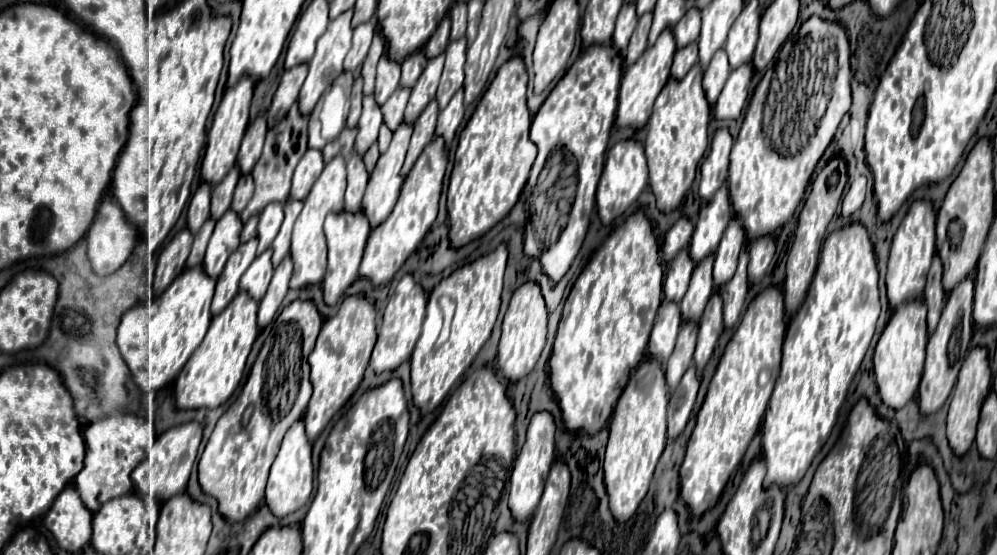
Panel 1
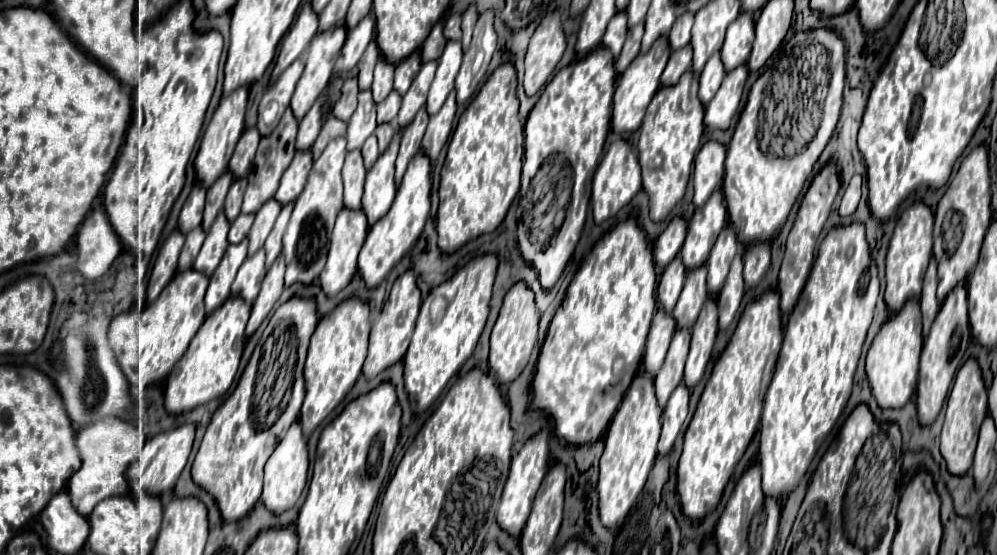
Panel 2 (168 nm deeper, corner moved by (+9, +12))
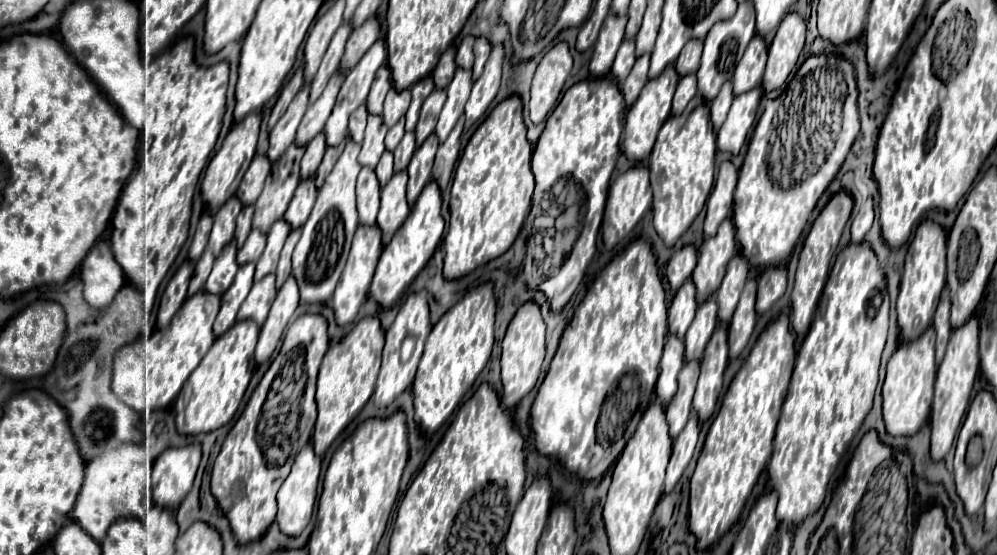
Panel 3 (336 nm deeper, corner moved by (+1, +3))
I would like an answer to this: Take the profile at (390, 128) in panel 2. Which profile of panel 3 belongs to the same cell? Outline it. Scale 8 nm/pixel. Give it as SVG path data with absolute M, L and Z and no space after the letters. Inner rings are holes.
M404 133L402 141L394 149L394 171L402 171L402 169L408 167L408 161L410 161L414 149L416 149L414 133Z

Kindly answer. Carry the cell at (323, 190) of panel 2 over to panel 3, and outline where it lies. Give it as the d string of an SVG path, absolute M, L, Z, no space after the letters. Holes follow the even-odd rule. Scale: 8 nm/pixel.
M348 141L344 153L340 155L334 169L330 171L324 185L320 187L316 205L308 221L302 225L302 237L292 255L292 275L296 277L300 287L300 303L328 301L344 269L344 261L346 261L344 257L350 251L352 235L358 227L356 197L354 197L354 185L360 171L360 163L356 159L358 153L360 153L360 145Z

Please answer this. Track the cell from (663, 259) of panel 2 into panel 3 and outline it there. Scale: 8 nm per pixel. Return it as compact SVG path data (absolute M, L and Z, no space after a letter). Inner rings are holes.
M684 245L680 251L676 251L668 265L666 265L666 279L672 287L672 291L676 291L684 279L688 279L696 267L696 249L692 245Z

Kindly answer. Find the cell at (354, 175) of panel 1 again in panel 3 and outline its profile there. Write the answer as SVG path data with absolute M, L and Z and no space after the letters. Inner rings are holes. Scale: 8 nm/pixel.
M362 167L356 183L356 197L358 197L358 215L362 225L374 225L376 213L380 207L380 185L376 179L374 169Z

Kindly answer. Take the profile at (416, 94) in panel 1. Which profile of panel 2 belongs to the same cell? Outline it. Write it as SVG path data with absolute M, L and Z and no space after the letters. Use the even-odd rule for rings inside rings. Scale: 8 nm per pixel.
M428 62L422 64L418 76L414 78L410 90L406 92L406 96L402 98L402 108L398 114L398 124L400 128L408 126L412 122L412 118L416 116L416 112L426 104L426 96L428 96L428 88L432 84L432 78L436 74L436 62Z

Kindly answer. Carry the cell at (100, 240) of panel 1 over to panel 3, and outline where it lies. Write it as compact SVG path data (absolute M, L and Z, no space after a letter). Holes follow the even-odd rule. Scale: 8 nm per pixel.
M98 239L80 265L80 279L84 283L84 299L100 309L110 305L112 297L124 287L126 277L116 263L108 241Z

